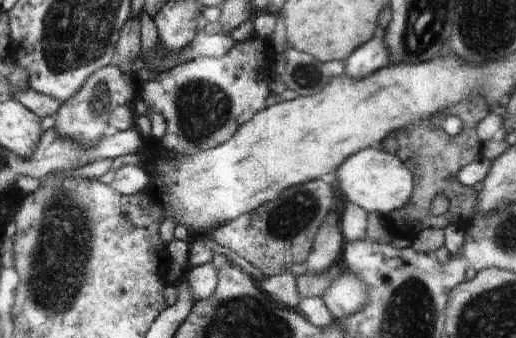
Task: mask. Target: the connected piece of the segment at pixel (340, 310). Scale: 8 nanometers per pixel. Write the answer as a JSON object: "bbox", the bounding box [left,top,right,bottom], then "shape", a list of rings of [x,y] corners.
{"bbox":[323,272,367,322],"shape":[[[353,272],[341,273],[341,276],[325,290],[323,302],[336,322],[344,316],[359,312],[363,304],[367,304],[367,284],[355,276]]]}

